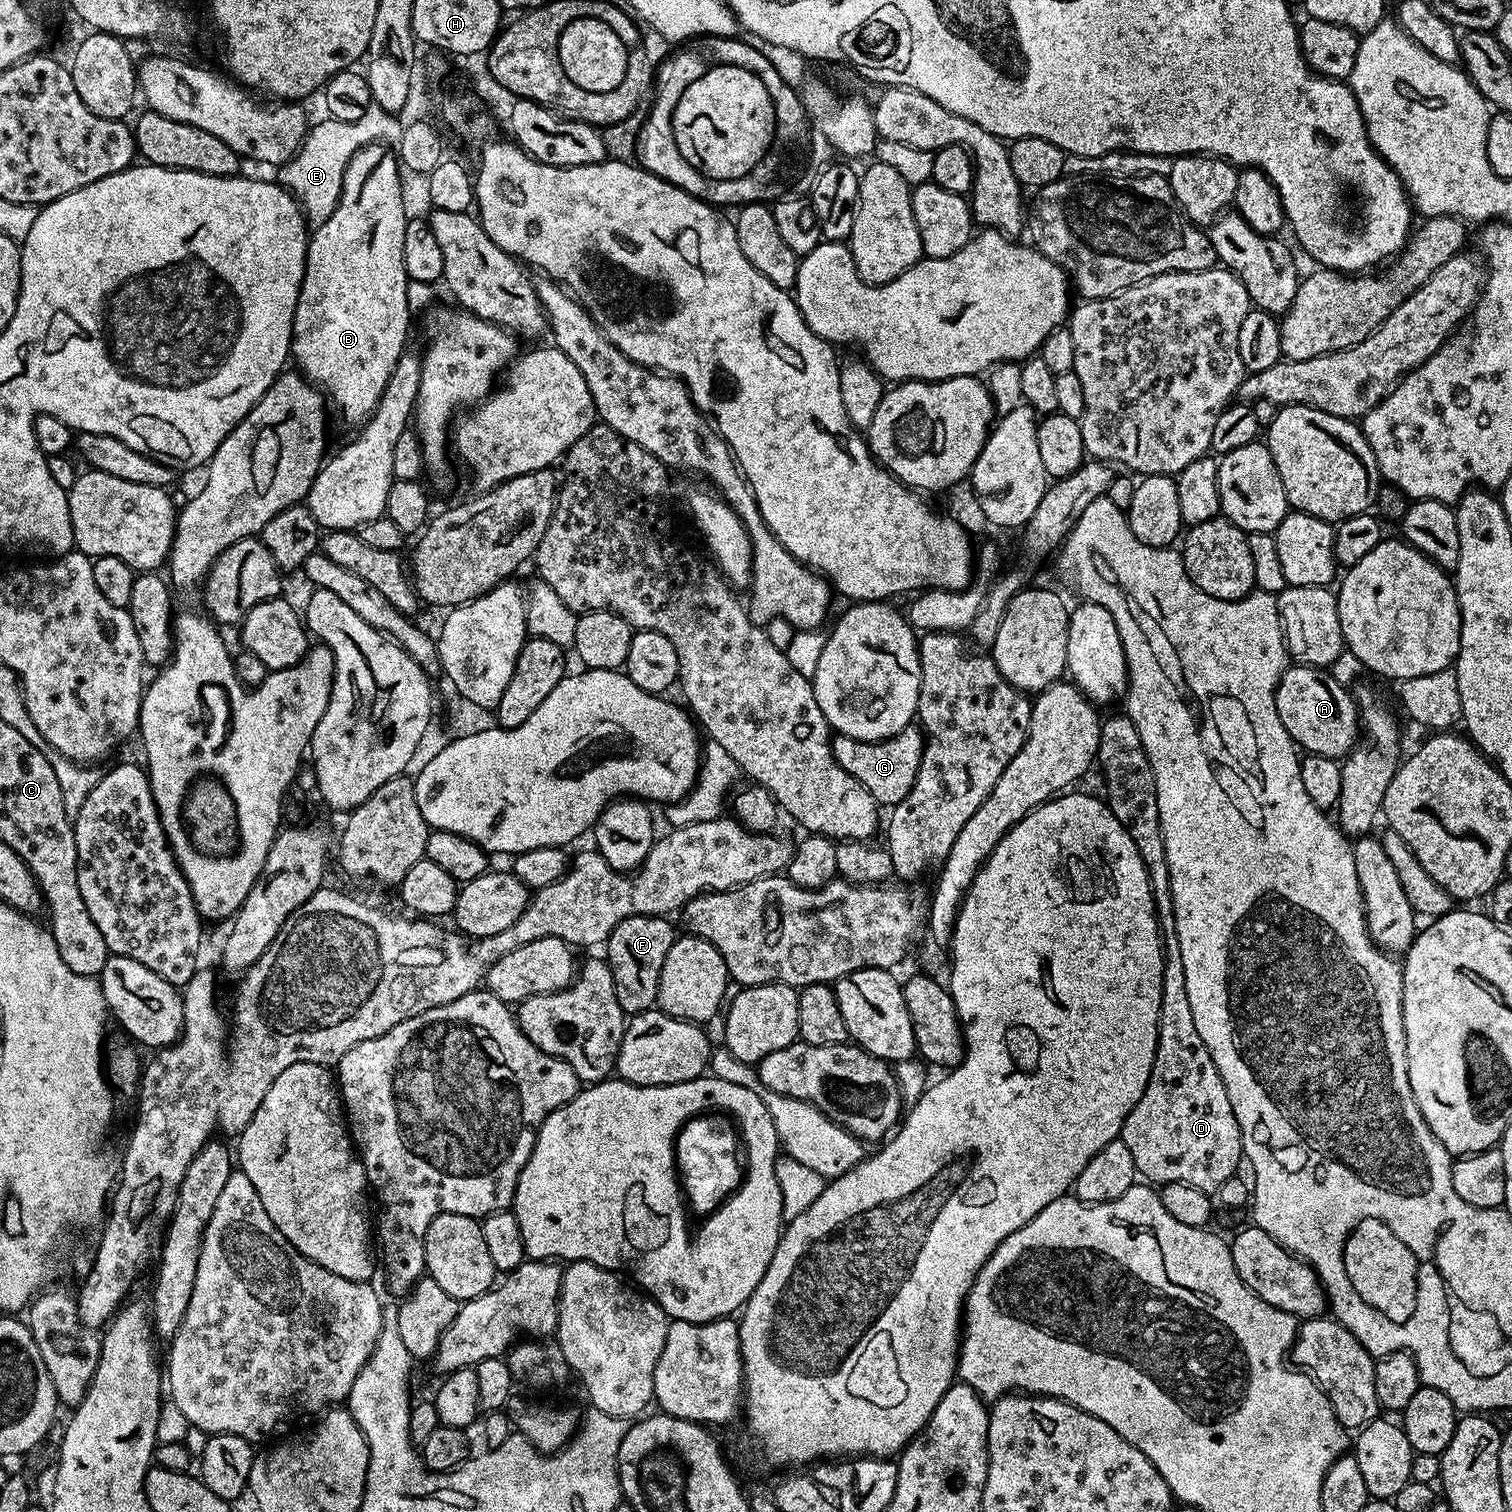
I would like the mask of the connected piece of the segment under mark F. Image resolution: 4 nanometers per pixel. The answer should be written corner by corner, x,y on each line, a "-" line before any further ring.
631,916
614,926
606,941
606,959
614,978
614,990
618,994
618,1006
629,1017
639,1016
656,1004
658,982
662,978
662,966
670,946
678,939
678,931
671,919
662,916

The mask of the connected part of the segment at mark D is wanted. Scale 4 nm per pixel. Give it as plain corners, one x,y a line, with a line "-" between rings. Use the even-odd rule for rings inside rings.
1120,714
1120,716
1110,717
1109,720
1107,717
1101,723
1100,745
1096,751
1095,763
1098,768
1100,764
1100,772
1104,775
1103,795
1106,797
1107,806
1114,814
1114,818
1122,822
1122,830
1126,830
1126,834
1134,838
1134,846
1138,846
1138,858
1142,858
1142,866
1146,866
1146,878
1150,882
1150,894
1154,898
1158,934
1164,955
1162,1002
1158,1014
1154,1062
1150,1070
1150,1078
1146,1082
1146,1090
1142,1098
1138,1098
1134,1110
1130,1110
1119,1139
1124,1140
1126,1146
1130,1146
1134,1166
1145,1181
1156,1186
1163,1186
1169,1182
1182,1182
1203,1192
1216,1194
1227,1179
1237,1175
1236,1167
1242,1164
1242,1157
1245,1155
1244,1143
1238,1130
1238,1118
1234,1118
1230,1098
1226,1098
1226,1086
1218,1074
1218,1066
1214,1066
1214,1058
1210,1058
1210,1050
1206,1050
1206,1042
1202,1042
1202,1037
1194,1027
1190,998
1186,998
1186,970
1182,966
1182,946
1178,946
1178,930
1170,890
1170,870
1166,862
1166,842
1162,838
1162,822
1158,818
1158,794
1154,782
1154,770
1150,766
1150,758
1146,758
1146,750
1142,746
1138,726
1134,726
1129,716

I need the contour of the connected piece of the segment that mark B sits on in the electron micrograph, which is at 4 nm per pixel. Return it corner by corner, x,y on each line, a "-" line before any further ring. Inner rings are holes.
375,142
367,144
357,150
345,166
344,180
341,182
341,190
336,208
332,216
322,227
315,229
311,233
308,241
308,257
304,263
304,284
300,287
298,302
296,303
296,317
292,320
292,346
290,349
291,359
296,360
295,367
315,387
319,388
321,393
330,401
340,412
343,420
348,424
361,425
371,416
373,409
379,401
380,395
386,389
387,380
399,360
399,356
406,349
408,340
408,323
414,320
414,314
408,308
408,275
406,266
402,262
402,238
406,234
406,226
409,217
404,216
404,188
400,185
400,176
402,169
398,163
398,157
395,151
390,150
389,145
384,142

